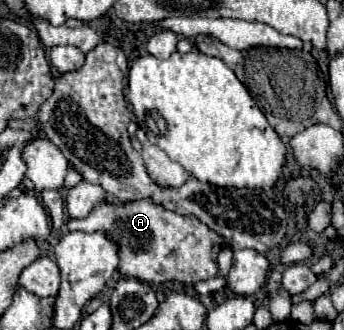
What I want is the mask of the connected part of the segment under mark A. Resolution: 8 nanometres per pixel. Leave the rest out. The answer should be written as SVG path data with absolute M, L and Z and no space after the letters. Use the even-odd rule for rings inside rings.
M133 199L127 203L101 201L93 207L93 211L85 219L71 219L67 223L67 227L69 227L69 231L85 231L85 233L101 231L101 233L105 233L119 247L119 253L117 253L119 255L119 273L125 277L135 277L135 279L149 283L153 287L159 287L165 283L175 283L175 281L191 287L197 281L207 281L207 279L215 277L217 261L213 255L213 247L225 245L225 237L211 231L195 215L177 215L165 207L155 205L151 199Z

